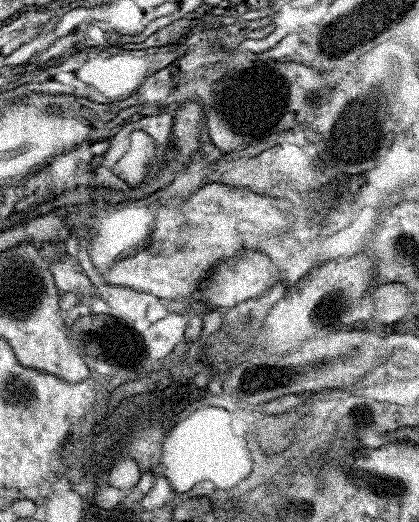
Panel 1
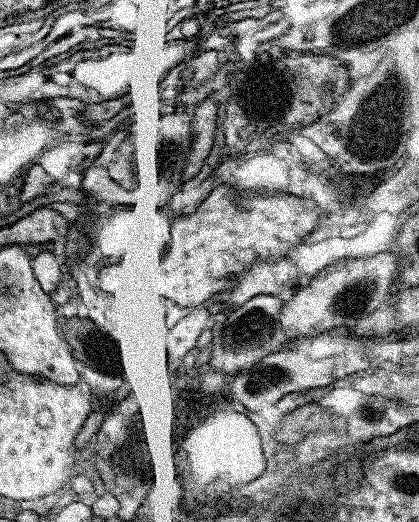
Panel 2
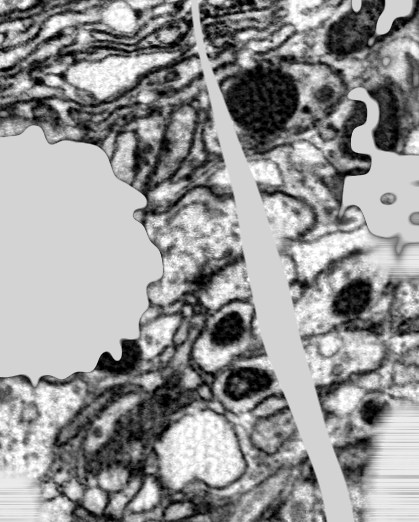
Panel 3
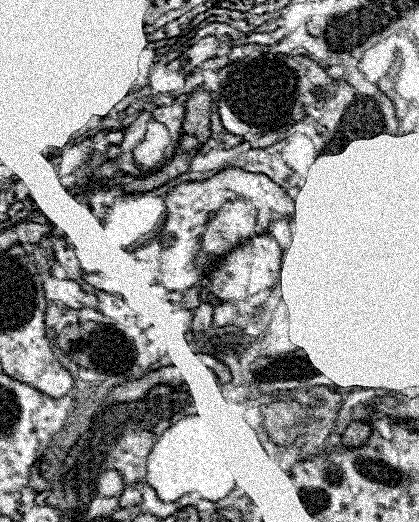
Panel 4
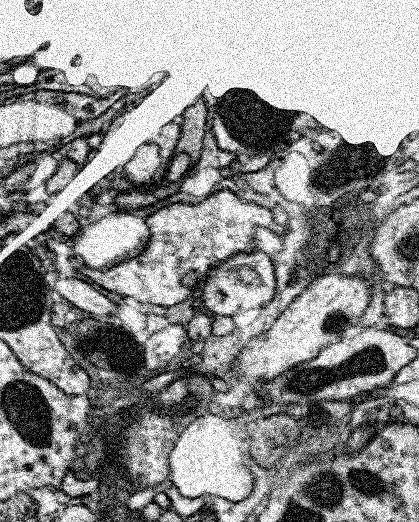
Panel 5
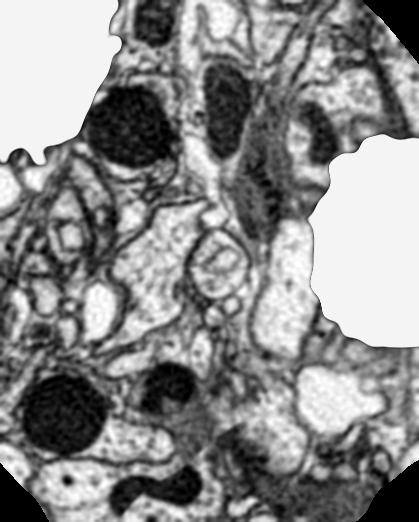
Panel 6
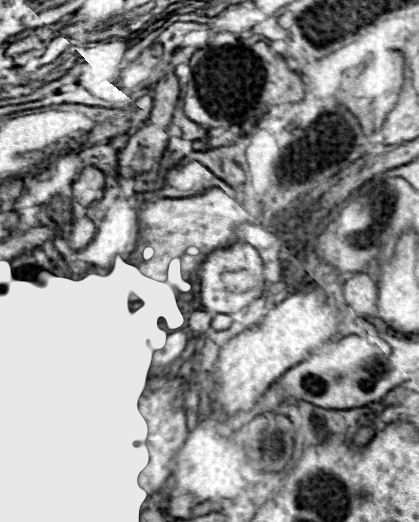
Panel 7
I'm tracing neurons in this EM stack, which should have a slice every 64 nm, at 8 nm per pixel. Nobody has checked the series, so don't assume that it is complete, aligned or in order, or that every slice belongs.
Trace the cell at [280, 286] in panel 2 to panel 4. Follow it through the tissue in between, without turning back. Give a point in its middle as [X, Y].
[256, 266]

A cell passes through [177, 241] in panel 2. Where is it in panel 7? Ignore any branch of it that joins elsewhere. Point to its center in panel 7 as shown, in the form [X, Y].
[174, 236]

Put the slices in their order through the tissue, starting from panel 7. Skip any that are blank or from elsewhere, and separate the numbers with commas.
7, 6, 5, 4, 1, 3, 2

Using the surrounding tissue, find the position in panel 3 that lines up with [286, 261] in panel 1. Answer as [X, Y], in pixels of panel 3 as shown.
[303, 258]

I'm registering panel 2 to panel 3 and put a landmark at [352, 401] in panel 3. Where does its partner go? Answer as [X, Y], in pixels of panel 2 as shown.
[349, 402]

